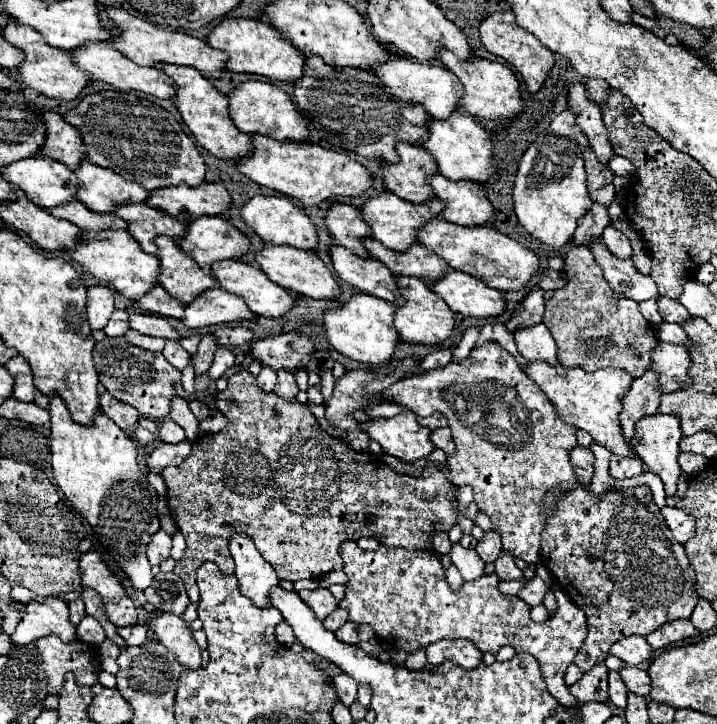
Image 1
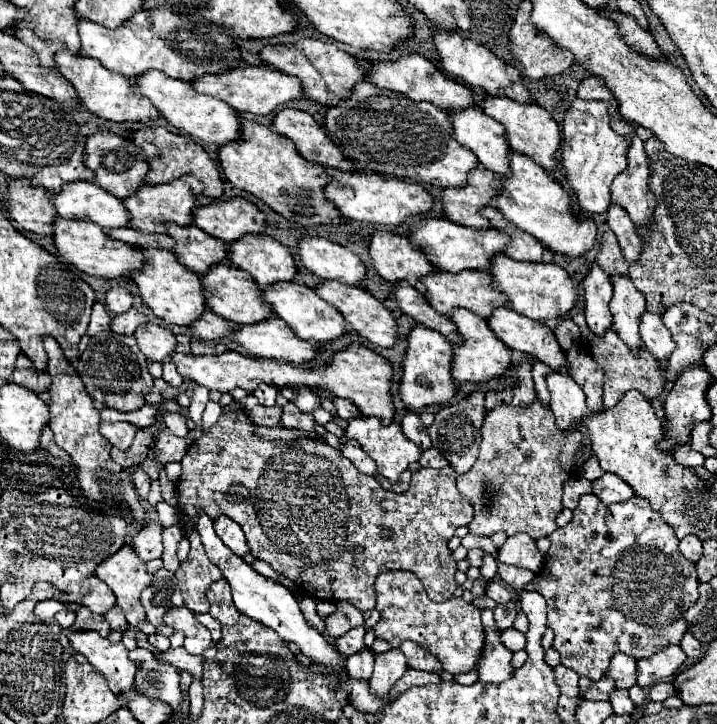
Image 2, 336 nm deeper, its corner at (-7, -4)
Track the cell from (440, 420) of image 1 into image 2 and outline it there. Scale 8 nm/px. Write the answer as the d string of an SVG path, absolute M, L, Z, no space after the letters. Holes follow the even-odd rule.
M476 390L468 396L462 396L462 400L458 400L456 404L444 406L434 422L428 426L428 434L432 438L432 446L438 448L438 452L450 462L450 466L454 466L454 470L458 474L468 472L472 468L472 464L478 458L478 444L480 444L480 426L484 420L484 390Z

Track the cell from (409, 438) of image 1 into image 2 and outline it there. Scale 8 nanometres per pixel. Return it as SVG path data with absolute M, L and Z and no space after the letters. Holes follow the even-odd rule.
M352 418L348 422L348 428L346 428L344 434L362 444L362 448L376 460L378 472L382 476L386 476L390 482L398 482L400 474L404 470L408 470L408 464L418 462L418 458L422 454L422 450L412 440L408 440L404 436L402 426L396 420L392 420L390 424L384 424L380 418Z

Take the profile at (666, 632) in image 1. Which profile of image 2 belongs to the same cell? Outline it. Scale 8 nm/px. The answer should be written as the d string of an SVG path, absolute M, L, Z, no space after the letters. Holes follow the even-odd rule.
M666 646L658 654L638 662L638 686L648 688L656 682L672 676L686 660L686 654L680 646Z

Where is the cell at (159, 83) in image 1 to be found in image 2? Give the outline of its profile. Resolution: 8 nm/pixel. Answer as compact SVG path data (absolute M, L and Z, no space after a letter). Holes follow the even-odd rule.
M148 70L146 74L142 74L142 78L134 78L134 92L144 94L144 98L148 98L172 126L200 138L202 142L222 146L240 136L240 116L236 110L232 110L226 102L200 94L190 84L174 80L158 70Z

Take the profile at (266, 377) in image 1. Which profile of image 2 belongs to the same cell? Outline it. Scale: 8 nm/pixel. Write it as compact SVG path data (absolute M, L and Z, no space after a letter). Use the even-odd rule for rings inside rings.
M262 384L262 386L258 386L258 388L254 390L254 396L258 398L258 402L260 402L262 406L274 406L274 404L276 404L276 396L278 396L278 388Z

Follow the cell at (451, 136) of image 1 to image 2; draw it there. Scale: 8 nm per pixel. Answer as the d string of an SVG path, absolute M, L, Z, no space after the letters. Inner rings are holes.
M514 150L508 152L510 160L510 174L502 178L502 188L498 194L490 200L490 206L504 214L508 222L522 228L524 232L532 234L540 242L544 242L546 248L554 252L562 252L568 256L580 256L586 254L594 240L596 240L596 224L592 218L578 220L570 212L570 196L568 192L552 180L546 170L542 170L532 158L526 158L524 154L518 154Z

